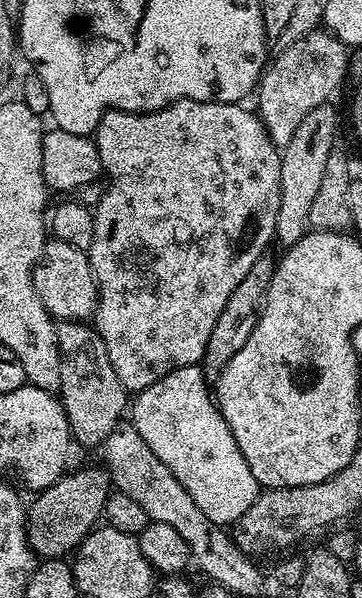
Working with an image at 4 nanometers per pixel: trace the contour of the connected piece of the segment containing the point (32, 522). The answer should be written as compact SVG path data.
M101 467L77 469L66 477L65 474L58 476L54 485L40 490L34 496L37 498L28 502L25 518L25 534L29 536L29 546L34 554L41 559L61 559L70 551L76 550L84 537L92 533L102 520L110 492L108 472Z

